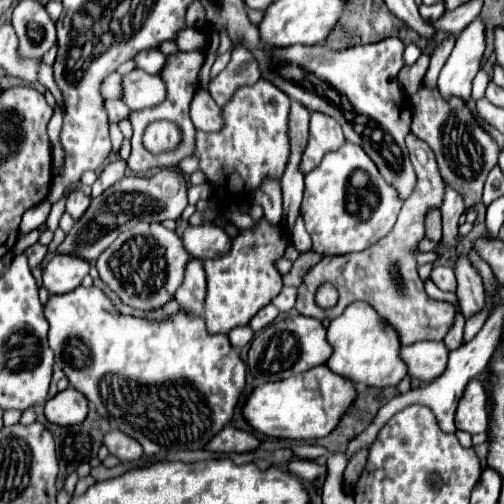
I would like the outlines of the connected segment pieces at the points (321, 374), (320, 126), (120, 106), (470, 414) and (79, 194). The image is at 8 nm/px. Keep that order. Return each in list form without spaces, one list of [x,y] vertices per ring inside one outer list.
[[[319,365],[289,379],[257,385],[243,405],[243,417],[255,431],[267,437],[291,441],[321,439],[337,427],[343,411],[349,407],[349,401],[353,401],[353,393],[355,389],[349,381],[333,377],[325,365]]]
[[[313,113],[309,145],[301,159],[301,171],[309,173],[321,163],[325,153],[337,151],[341,145],[345,145],[345,135],[341,131],[341,125],[337,125],[337,121],[333,121],[333,117],[329,115]]]
[[[105,101],[105,107],[107,107],[111,121],[119,121],[131,115],[131,109],[123,101]]]
[[[471,379],[463,391],[463,397],[455,411],[455,425],[461,431],[471,435],[487,431],[487,407],[485,407],[485,391],[479,379]]]
[[[77,189],[77,191],[71,193],[71,197],[67,199],[67,213],[77,221],[77,219],[83,217],[83,213],[85,213],[87,207],[89,207],[89,203],[91,203],[91,197],[83,195],[83,191]]]

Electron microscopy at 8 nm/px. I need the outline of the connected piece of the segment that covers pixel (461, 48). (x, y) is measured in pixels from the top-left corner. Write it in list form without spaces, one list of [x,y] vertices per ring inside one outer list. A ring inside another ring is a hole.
[[[479,15],[459,33],[453,51],[441,69],[439,91],[443,97],[471,97],[471,81],[481,69],[485,45],[485,21]]]

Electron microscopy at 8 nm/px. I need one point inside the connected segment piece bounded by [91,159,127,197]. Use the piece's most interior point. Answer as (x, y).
(112, 174)

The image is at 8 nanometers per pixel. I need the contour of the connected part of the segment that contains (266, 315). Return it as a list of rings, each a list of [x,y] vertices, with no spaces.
[[[267,305],[267,307],[263,307],[263,309],[249,321],[249,325],[251,325],[253,331],[261,331],[261,329],[267,327],[277,315],[279,315],[279,311],[277,311],[273,305]]]

